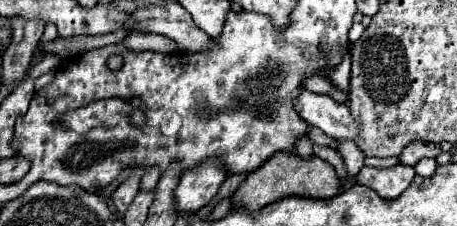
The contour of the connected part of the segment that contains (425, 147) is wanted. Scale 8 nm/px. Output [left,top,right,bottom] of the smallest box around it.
[401,142,441,166]

